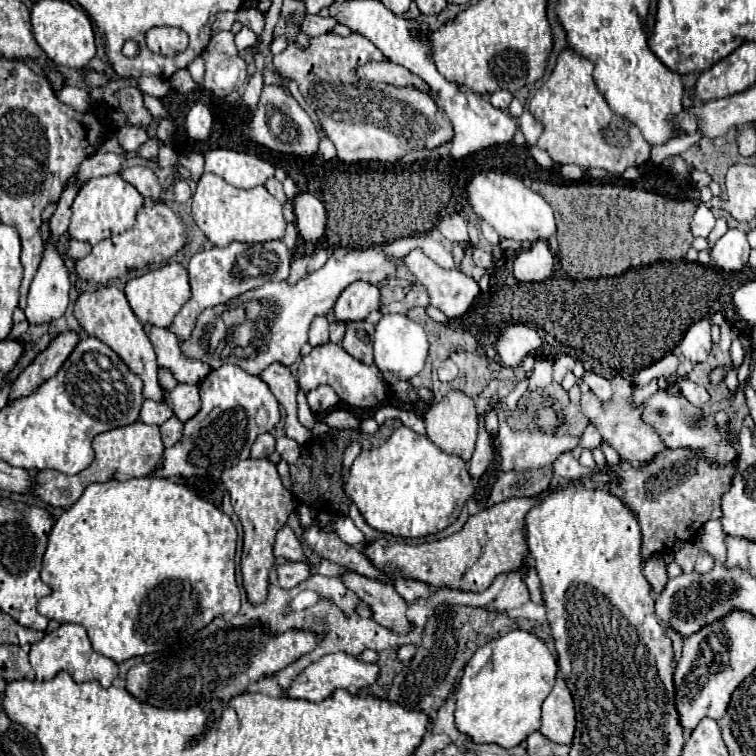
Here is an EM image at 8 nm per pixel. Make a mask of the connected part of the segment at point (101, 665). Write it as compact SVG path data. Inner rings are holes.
M72 623L60 625L56 631L48 633L42 641L34 643L30 649L30 665L36 671L38 681L52 679L58 671L70 671L76 683L98 681L102 687L110 687L112 681L118 677L118 665L112 659L96 653L90 645L90 639L86 637L86 629L82 625Z

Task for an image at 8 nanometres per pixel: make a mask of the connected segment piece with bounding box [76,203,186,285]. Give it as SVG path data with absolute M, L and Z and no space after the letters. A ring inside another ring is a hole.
M156 203L152 207L142 207L136 215L136 225L120 235L108 237L92 247L92 253L80 261L76 261L76 275L86 279L88 283L106 285L112 283L132 269L142 269L152 263L162 263L178 253L186 243L186 231L182 219L164 203Z

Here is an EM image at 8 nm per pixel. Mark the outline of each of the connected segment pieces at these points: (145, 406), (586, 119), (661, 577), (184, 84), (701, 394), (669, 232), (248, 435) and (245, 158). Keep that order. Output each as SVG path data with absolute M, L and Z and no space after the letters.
M146 399L142 403L142 409L140 409L140 421L142 423L148 423L148 425L162 425L164 421L168 421L172 417L172 409L166 401L162 403L156 403L152 399Z
M566 49L558 55L548 81L528 103L528 111L544 127L538 147L560 165L574 163L584 169L602 167L612 173L622 173L626 167L644 165L650 159L648 141L634 123L610 111L604 95L594 85L592 67L592 61L576 55L574 51Z
M652 553L646 563L644 563L644 573L648 577L648 583L652 585L652 593L654 597L662 593L666 581L668 581L668 575L666 575L666 563L662 559L660 553Z
M186 69L176 71L176 73L168 79L168 83L170 83L170 87L176 89L176 91L192 91L192 89L196 87L196 83L192 81L192 77L190 77L190 73L188 73Z
M679 378L677 379L677 385L681 394L686 397L694 407L704 407L704 403L706 403L708 397L710 397L704 386L690 380Z
M534 181L532 189L542 195L556 213L558 223L558 259L562 269L574 279L592 279L592 277L612 277L626 273L628 269L654 265L658 261L678 261L686 255L692 245L690 219L696 213L692 201L676 201L668 197L652 197L650 191L636 187L618 187L602 183L570 183L570 185L552 185Z
M222 365L220 369L212 371L202 383L200 383L200 397L202 397L202 409L184 423L184 435L182 439L164 449L162 453L162 463L156 467L154 475L156 477L204 477L204 475L220 475L224 469L236 465L238 461L248 459L250 447L254 439L260 433L272 431L278 421L280 421L280 411L278 411L278 401L268 389L268 385L258 377L244 373L244 369L236 365Z
M212 149L204 157L206 157L206 173L220 175L230 185L240 189L264 185L270 177L274 177L274 165L254 155L238 153L232 149Z

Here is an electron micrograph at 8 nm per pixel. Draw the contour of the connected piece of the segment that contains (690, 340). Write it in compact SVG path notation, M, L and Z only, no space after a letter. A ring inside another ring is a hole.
M704 319L692 325L692 329L688 329L688 333L684 335L684 341L680 343L680 353L692 363L702 363L706 361L710 349L712 349L710 321Z

